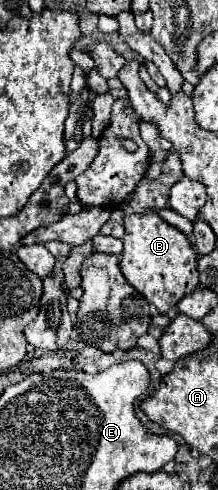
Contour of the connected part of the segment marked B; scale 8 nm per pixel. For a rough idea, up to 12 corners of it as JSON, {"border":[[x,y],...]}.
{"border":[[124,218],[120,270],[160,314],[198,288],[190,240]]}

